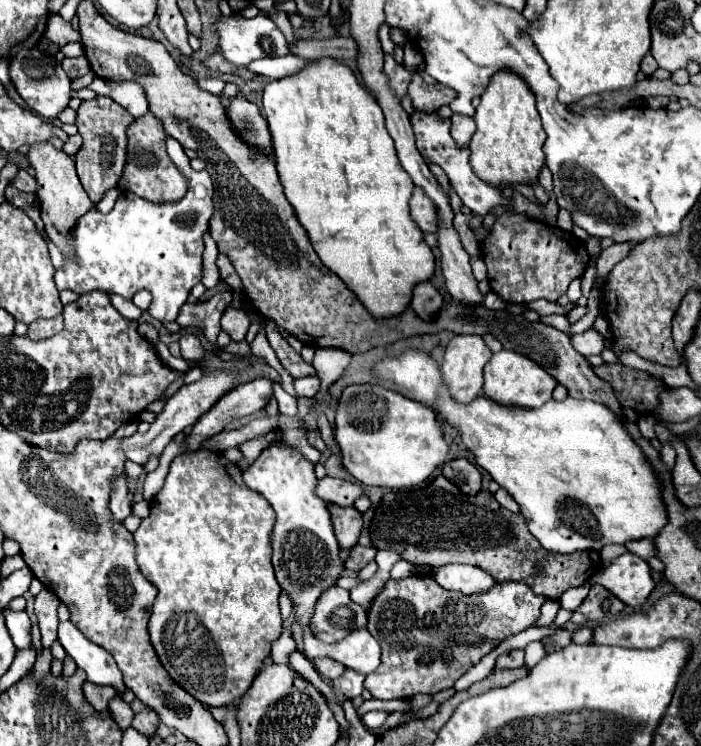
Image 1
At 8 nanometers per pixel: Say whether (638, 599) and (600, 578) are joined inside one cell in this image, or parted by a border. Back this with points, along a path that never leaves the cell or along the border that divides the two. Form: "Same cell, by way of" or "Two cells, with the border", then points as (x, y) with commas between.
Same cell, by way of (618, 589)

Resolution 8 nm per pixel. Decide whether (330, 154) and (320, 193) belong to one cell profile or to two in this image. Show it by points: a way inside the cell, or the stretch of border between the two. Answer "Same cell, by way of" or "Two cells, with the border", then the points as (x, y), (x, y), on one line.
Same cell, by way of (331, 175)

